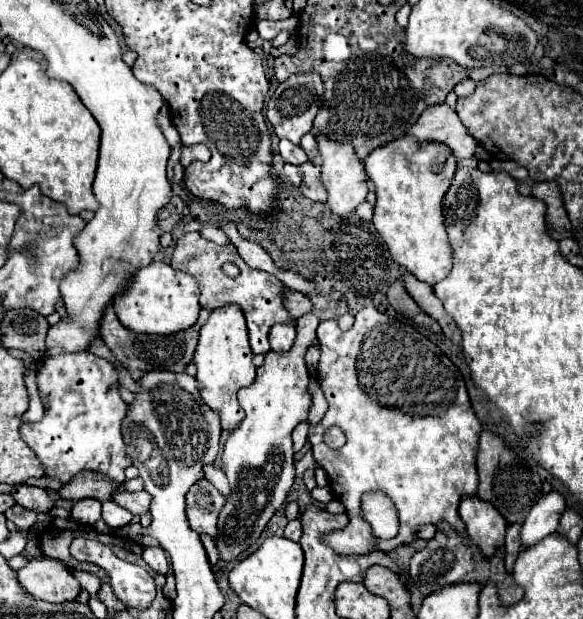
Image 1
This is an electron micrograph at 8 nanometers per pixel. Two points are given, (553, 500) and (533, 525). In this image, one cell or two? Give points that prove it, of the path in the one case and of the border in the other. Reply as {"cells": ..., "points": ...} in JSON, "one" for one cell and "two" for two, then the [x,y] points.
{"cells":"one","points":[[535,526]]}

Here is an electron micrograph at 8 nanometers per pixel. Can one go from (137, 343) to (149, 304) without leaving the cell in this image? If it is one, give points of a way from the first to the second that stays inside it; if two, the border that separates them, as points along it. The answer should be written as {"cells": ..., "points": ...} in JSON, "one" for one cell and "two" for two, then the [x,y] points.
{"cells":"two","points":[[113,303],[114,312],[122,326],[132,330],[132,332],[155,335],[172,335],[176,332],[187,330],[190,326],[196,324],[201,309]]}

